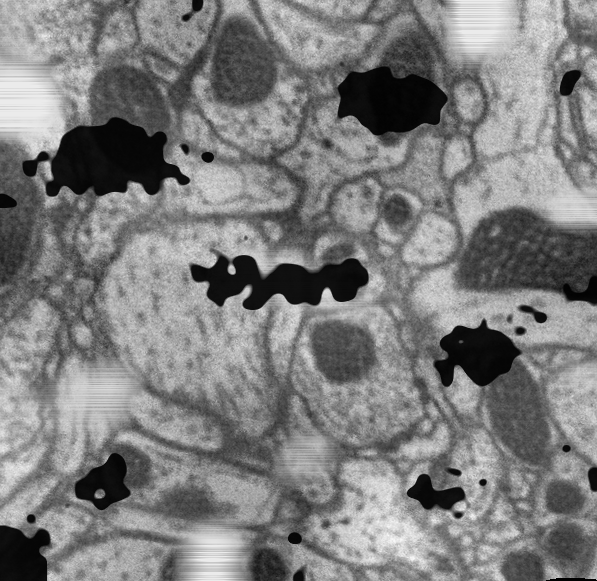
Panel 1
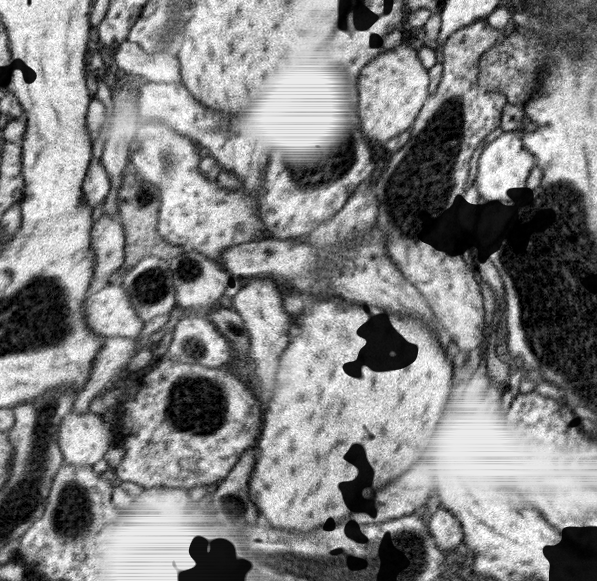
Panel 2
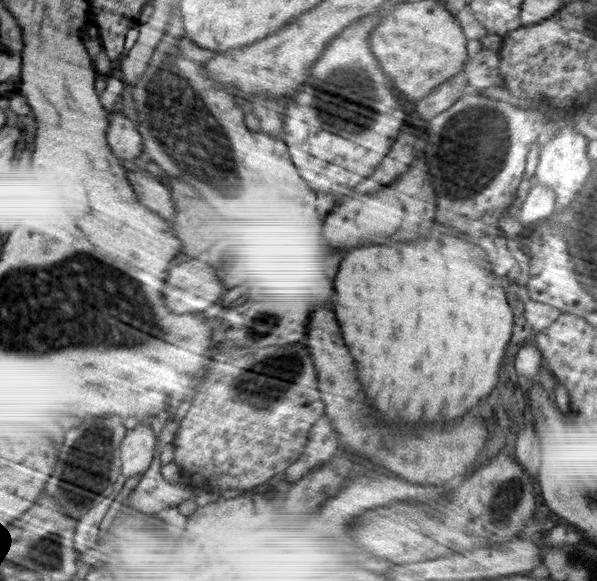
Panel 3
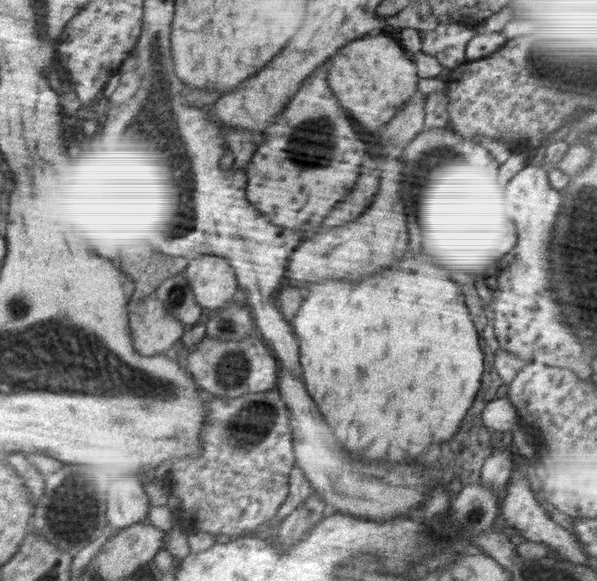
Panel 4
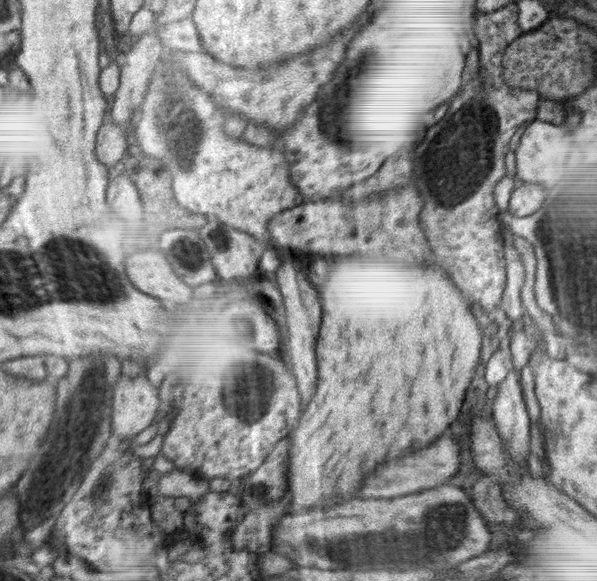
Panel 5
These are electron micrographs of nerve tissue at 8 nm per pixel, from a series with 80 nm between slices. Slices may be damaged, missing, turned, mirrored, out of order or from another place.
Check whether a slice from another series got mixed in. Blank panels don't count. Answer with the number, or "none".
none

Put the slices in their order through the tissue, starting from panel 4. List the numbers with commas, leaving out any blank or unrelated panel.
4, 3, 1, 5, 2

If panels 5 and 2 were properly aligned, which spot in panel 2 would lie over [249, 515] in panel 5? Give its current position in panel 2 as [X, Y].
[229, 523]

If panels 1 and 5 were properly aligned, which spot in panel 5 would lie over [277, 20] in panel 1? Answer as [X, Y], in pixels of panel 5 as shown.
[321, 62]

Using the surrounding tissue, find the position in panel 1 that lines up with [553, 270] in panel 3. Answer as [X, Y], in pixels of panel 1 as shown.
[48, 248]

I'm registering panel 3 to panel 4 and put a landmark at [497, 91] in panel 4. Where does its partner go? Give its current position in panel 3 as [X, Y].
[546, 58]

